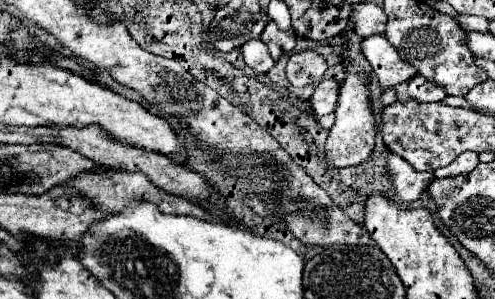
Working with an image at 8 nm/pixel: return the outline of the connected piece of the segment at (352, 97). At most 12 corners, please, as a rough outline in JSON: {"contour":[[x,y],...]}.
{"contour":[[347,29],[347,77],[325,143],[331,167],[363,163],[375,147],[371,65]]}

